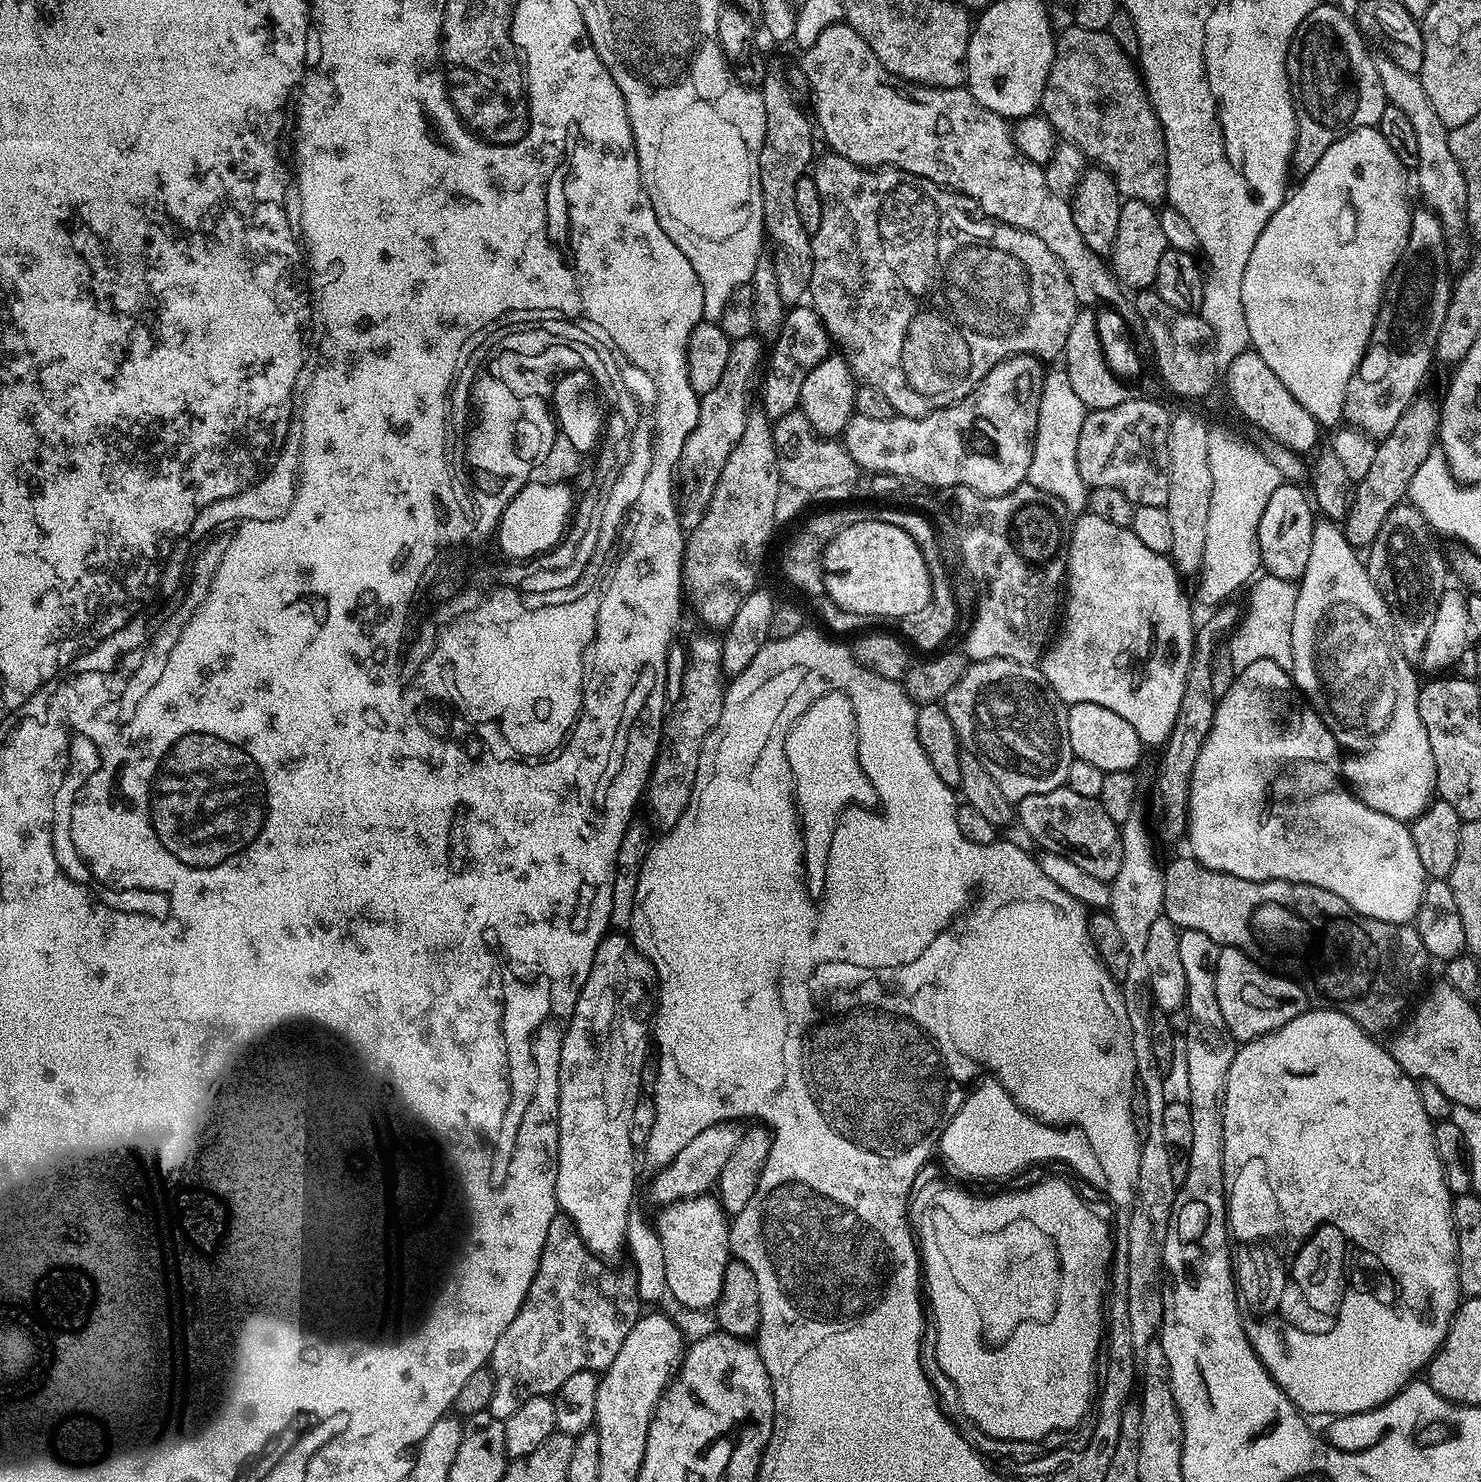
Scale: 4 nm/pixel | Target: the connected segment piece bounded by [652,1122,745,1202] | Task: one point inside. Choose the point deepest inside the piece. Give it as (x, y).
(695, 1170)

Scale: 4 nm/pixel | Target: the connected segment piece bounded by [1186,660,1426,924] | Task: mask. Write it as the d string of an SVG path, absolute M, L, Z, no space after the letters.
M1263 660L1246 666L1246 670L1236 673L1236 681L1230 686L1230 690L1226 690L1226 694L1217 699L1210 734L1206 734L1206 742L1202 742L1198 762L1194 762L1194 774L1190 778L1187 840L1192 847L1191 855L1199 864L1205 864L1210 870L1234 874L1247 880L1273 882L1289 880L1294 884L1318 886L1322 890L1330 890L1330 894L1338 894L1338 898L1345 900L1358 914L1378 918L1382 922L1407 924L1415 921L1416 911L1424 897L1426 873L1418 858L1418 849L1414 847L1411 827L1403 820L1395 820L1366 806L1356 797L1355 792L1349 789L1342 779L1342 749L1337 744L1334 734L1330 734L1324 719L1316 713L1315 708L1304 699L1300 689L1292 683L1289 669L1278 666L1278 662Z

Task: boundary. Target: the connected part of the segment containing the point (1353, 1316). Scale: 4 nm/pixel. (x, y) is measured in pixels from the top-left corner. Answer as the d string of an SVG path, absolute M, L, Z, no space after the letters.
M1327 1006L1316 1007L1304 1012L1290 1022L1286 1022L1286 1026L1282 1026L1265 1036L1259 1036L1257 1040L1241 1043L1237 1047L1236 1057L1234 1062L1230 1062L1230 1070L1226 1074L1226 1086L1224 1087L1224 1113L1222 1114L1224 1191L1226 1193L1226 1215L1231 1239L1233 1241L1241 1240L1248 1247L1241 1250L1240 1256L1238 1252L1238 1292L1247 1307L1249 1304L1250 1307L1257 1308L1264 1315L1264 1324L1245 1323L1244 1333L1248 1335L1248 1340L1258 1354L1262 1366L1271 1374L1272 1381L1283 1390L1286 1398L1290 1398L1294 1407L1299 1408L1301 1413L1307 1414L1309 1417L1328 1416L1327 1418L1335 1418L1379 1408L1381 1404L1394 1399L1407 1384L1412 1383L1417 1374L1423 1373L1446 1338L1448 1328L1452 1325L1452 1315L1456 1313L1457 1308L1462 1303L1462 1293L1460 1290L1460 1251L1458 1250L1456 1227L1452 1217L1454 1197L1444 1181L1444 1167L1438 1158L1438 1150L1434 1146L1434 1121L1430 1119L1426 1114L1426 1109L1422 1107L1422 1098L1417 1081L1404 1072L1402 1066L1398 1066L1398 1062L1392 1057L1391 1051L1385 1045L1383 1048L1376 1041L1379 1039L1373 1038L1363 1028L1357 1026L1349 1016Z

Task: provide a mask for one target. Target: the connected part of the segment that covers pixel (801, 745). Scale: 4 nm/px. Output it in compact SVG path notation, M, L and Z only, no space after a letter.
M840 692L827 693L801 714L786 738L786 758L796 783L796 806L804 838L806 883L812 894L823 893L830 846L840 817L853 806L877 803L870 778L860 776L860 768L856 768L856 755L860 752L856 740L852 740L852 710Z

